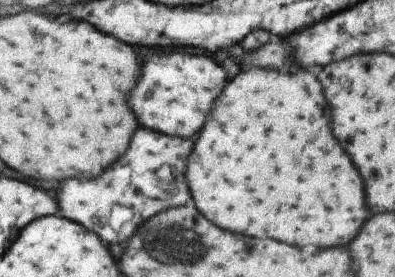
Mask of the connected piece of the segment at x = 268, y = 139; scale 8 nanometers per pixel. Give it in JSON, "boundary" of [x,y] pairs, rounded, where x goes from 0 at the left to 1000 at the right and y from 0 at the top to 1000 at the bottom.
{"boundary":[[[638,242],[628,256],[613,256],[608,271],[597,271],[582,307],[572,307],[572,321],[562,329],[562,343],[547,357],[542,372],[542,401],[537,415],[522,430],[516,451],[516,480],[494,516],[496,545],[481,567],[481,596],[471,617],[471,646],[476,646],[478,686],[486,690],[486,711],[496,726],[501,762],[527,783],[542,812],[587,834],[587,841],[613,841],[613,848],[633,848],[633,856],[689,856],[704,870],[724,870],[734,884],[805,884],[805,892],[866,892],[881,884],[901,848],[906,827],[916,823],[916,798],[932,791],[932,747],[927,747],[927,704],[916,718],[916,639],[906,632],[906,610],[896,603],[891,574],[876,560],[876,545],[866,538],[866,523],[846,502],[841,473],[835,473],[835,401],[830,401],[830,372],[820,357],[815,336],[815,307],[800,285],[800,271],[790,271],[785,256],[749,256],[749,264],[709,264],[709,256],[689,256],[689,249],[653,249]]]}

